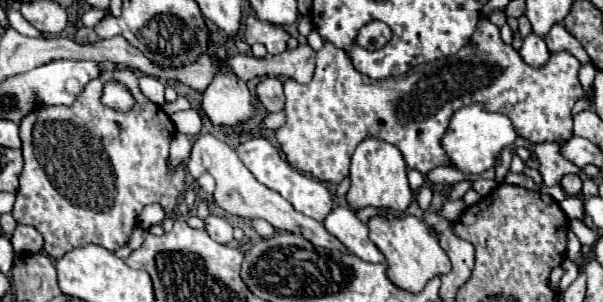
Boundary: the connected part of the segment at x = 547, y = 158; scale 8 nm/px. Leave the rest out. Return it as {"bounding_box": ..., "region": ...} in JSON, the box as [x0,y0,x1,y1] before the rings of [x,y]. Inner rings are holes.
{"bounding_box":[534,141,582,187],"region":[[[566,141],[534,145],[534,155],[540,161],[540,173],[548,187],[558,185],[560,179],[572,171],[582,171],[574,163],[568,163],[568,159],[564,159],[564,155],[560,155],[560,143],[566,143]]]}

